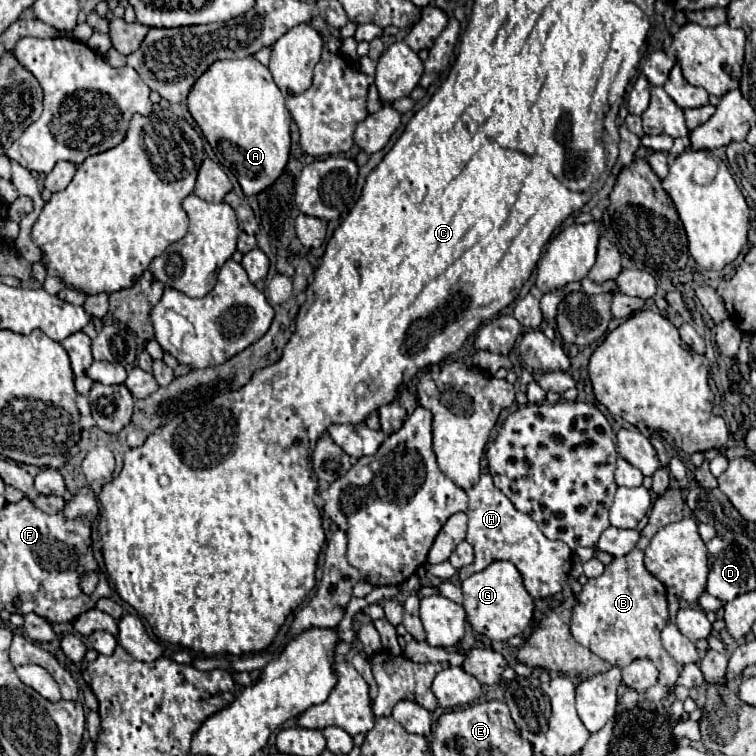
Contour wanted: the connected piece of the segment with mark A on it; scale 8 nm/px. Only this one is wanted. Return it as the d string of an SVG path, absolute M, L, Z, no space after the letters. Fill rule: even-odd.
M254 56L216 60L194 82L186 104L218 162L236 176L246 196L262 192L282 174L290 154L292 118L284 106L284 94L274 84L270 70ZM220 140L228 140L230 148L218 148Z

